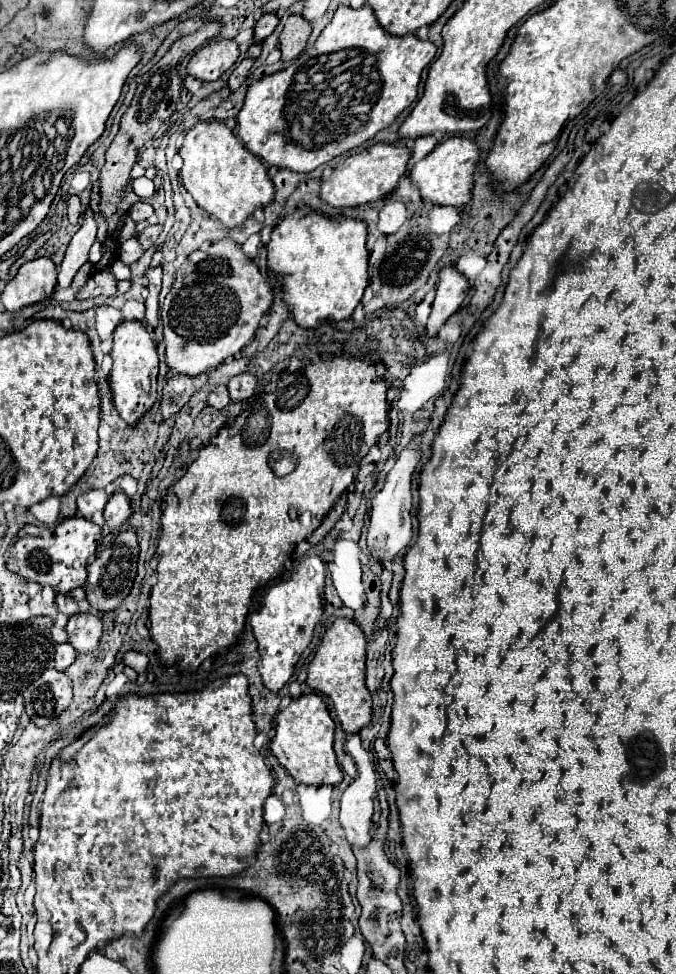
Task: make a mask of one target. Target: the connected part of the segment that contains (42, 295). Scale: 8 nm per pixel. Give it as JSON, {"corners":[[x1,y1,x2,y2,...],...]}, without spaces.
{"corners":[[40,257,26,261,2,291,2,303,8,311,18,311,50,297,54,285,56,265,52,263,52,259]]}

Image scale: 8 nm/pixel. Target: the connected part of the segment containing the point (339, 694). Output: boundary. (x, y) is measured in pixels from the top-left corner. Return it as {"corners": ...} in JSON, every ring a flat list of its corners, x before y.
{"corners":[[336,619,324,633,324,639,308,665,306,685,314,691,326,693,334,701,336,715,346,733,358,733,370,723,372,695,364,685,366,677,366,637,364,631,350,619]]}

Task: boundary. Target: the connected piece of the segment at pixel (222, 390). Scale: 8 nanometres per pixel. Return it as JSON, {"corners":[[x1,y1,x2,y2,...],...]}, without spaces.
{"corners":[[218,385,210,395,208,395,208,405,214,407,214,409,224,409,226,405,230,403,230,397,228,397,228,389,224,385]]}

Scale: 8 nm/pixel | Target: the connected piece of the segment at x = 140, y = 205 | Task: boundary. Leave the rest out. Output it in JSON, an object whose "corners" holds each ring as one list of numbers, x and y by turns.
{"corners":[[138,201,136,205,132,205,132,209,128,211,128,215,130,215,134,221,144,221,144,219,148,219,150,215,154,215,154,207,152,207,148,201]]}

